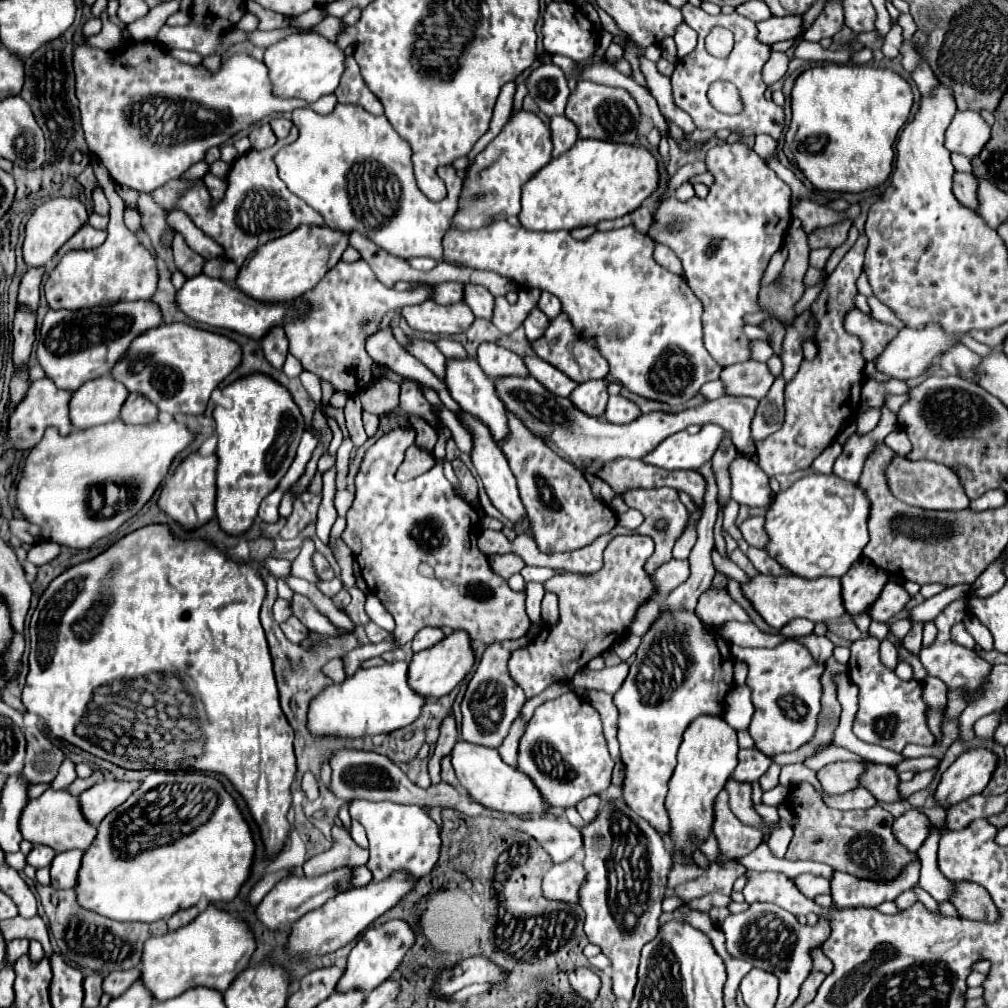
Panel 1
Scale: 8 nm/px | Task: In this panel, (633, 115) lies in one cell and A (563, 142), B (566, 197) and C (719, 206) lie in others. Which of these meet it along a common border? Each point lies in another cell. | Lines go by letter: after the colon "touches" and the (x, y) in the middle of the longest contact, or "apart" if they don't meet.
A: touches (572, 123)
B: touches (607, 141)
C: apart

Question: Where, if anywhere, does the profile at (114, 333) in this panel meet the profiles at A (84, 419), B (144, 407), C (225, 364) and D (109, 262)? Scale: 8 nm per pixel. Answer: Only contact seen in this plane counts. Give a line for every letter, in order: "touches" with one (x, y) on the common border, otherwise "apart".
A: touches (90, 380)
B: apart
C: touches (133, 341)
D: touches (99, 305)

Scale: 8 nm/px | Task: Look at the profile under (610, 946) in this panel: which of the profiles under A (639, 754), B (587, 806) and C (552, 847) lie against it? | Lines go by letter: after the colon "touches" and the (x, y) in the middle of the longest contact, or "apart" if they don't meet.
A: touches (640, 816)
B: touches (596, 816)
C: touches (581, 839)

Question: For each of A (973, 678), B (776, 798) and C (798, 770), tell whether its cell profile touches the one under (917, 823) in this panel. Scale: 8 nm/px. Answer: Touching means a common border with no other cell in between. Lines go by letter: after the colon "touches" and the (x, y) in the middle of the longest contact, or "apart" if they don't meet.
A: apart
B: apart
C: apart

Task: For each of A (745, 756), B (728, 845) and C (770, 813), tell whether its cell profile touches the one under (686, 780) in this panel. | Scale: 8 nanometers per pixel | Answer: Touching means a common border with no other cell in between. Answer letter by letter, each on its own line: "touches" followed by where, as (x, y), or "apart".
A: touches (737, 762)
B: touches (713, 809)
C: apart

